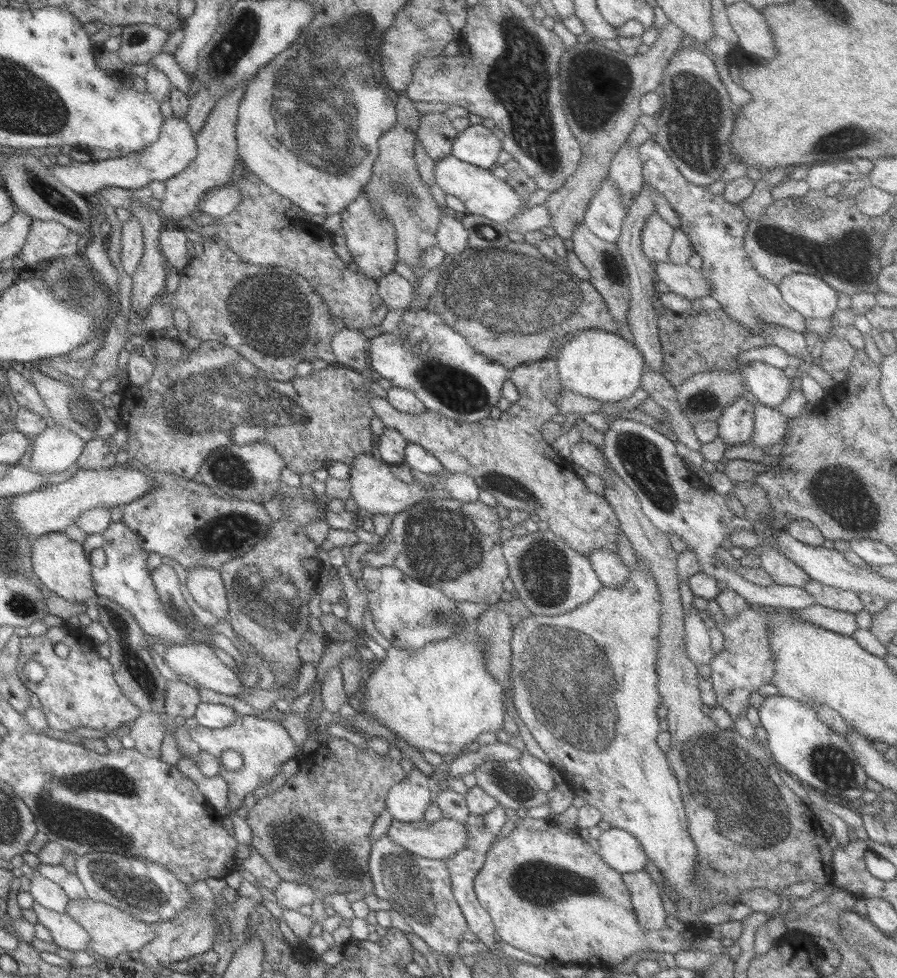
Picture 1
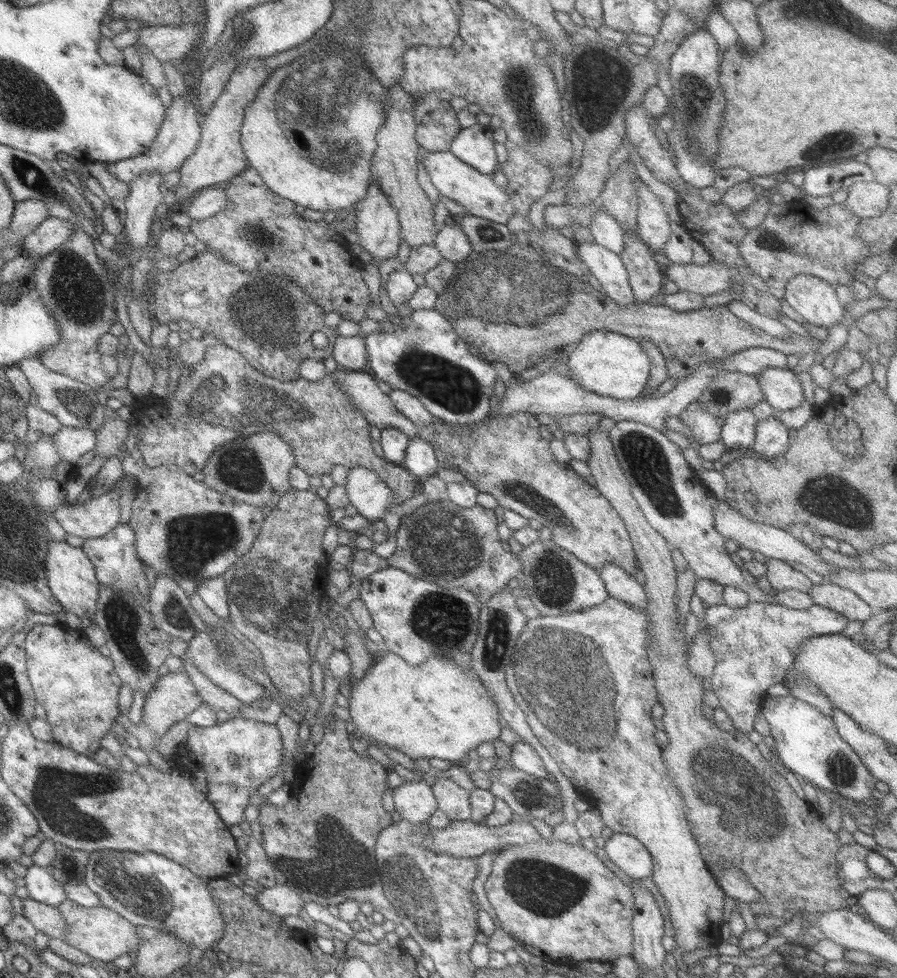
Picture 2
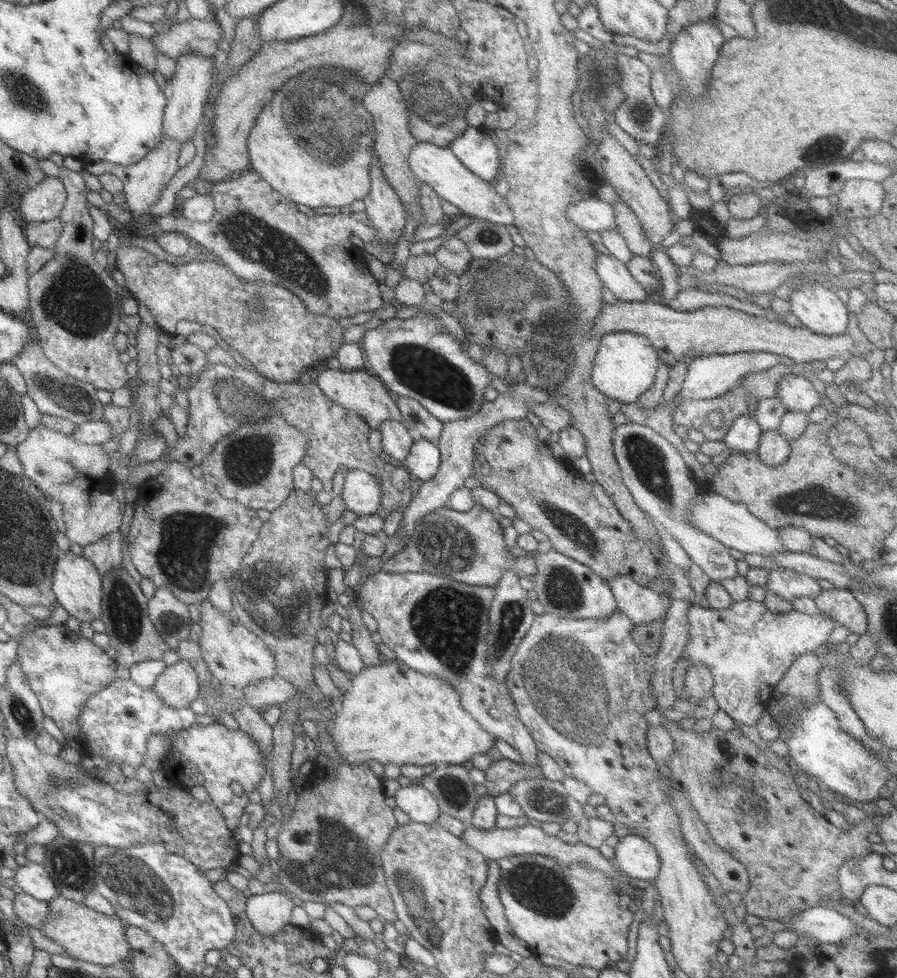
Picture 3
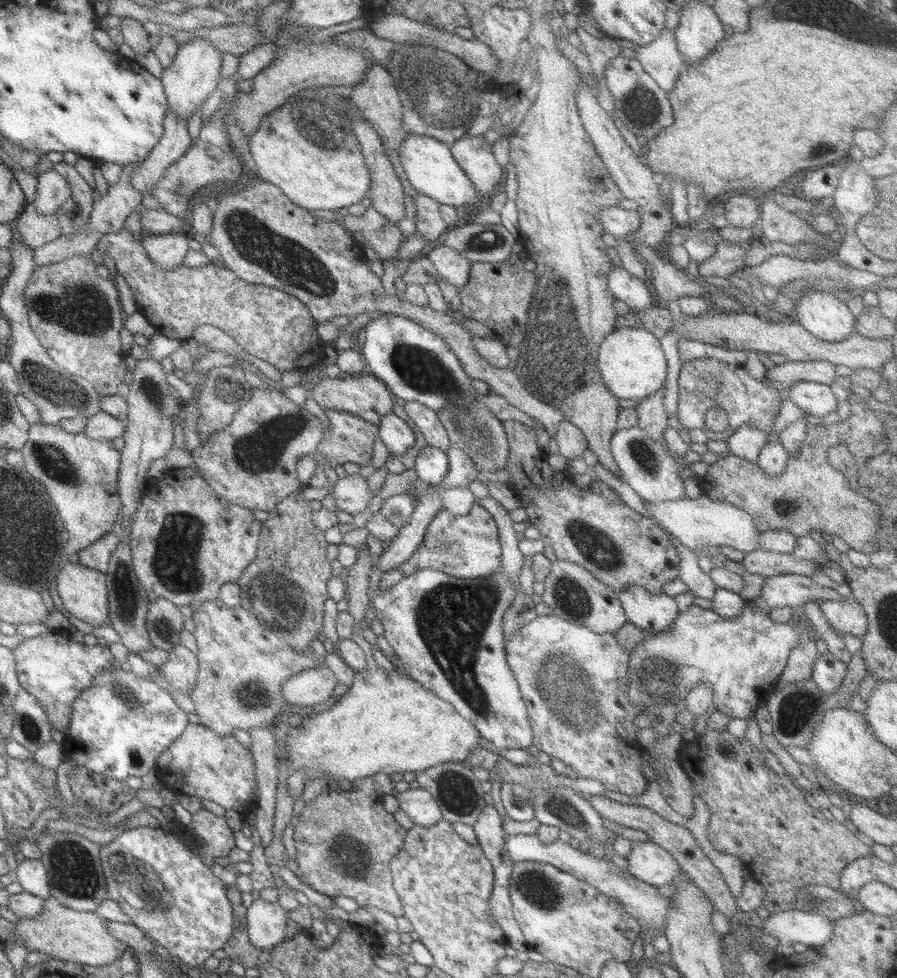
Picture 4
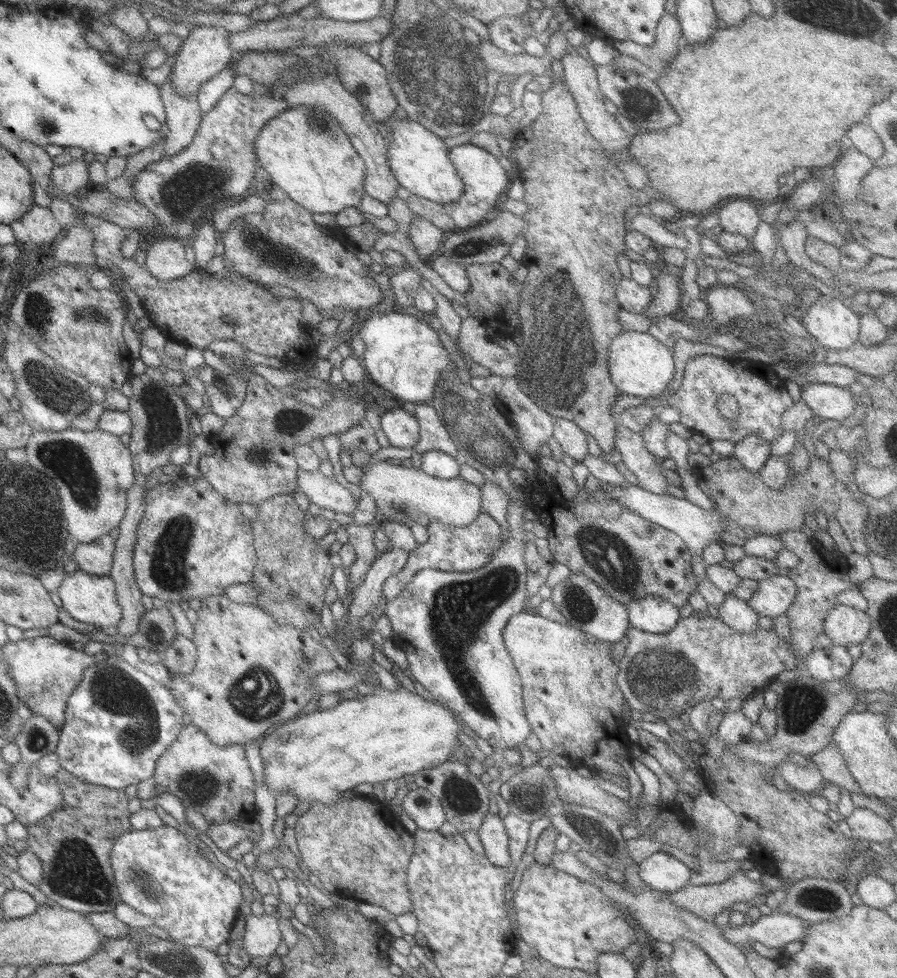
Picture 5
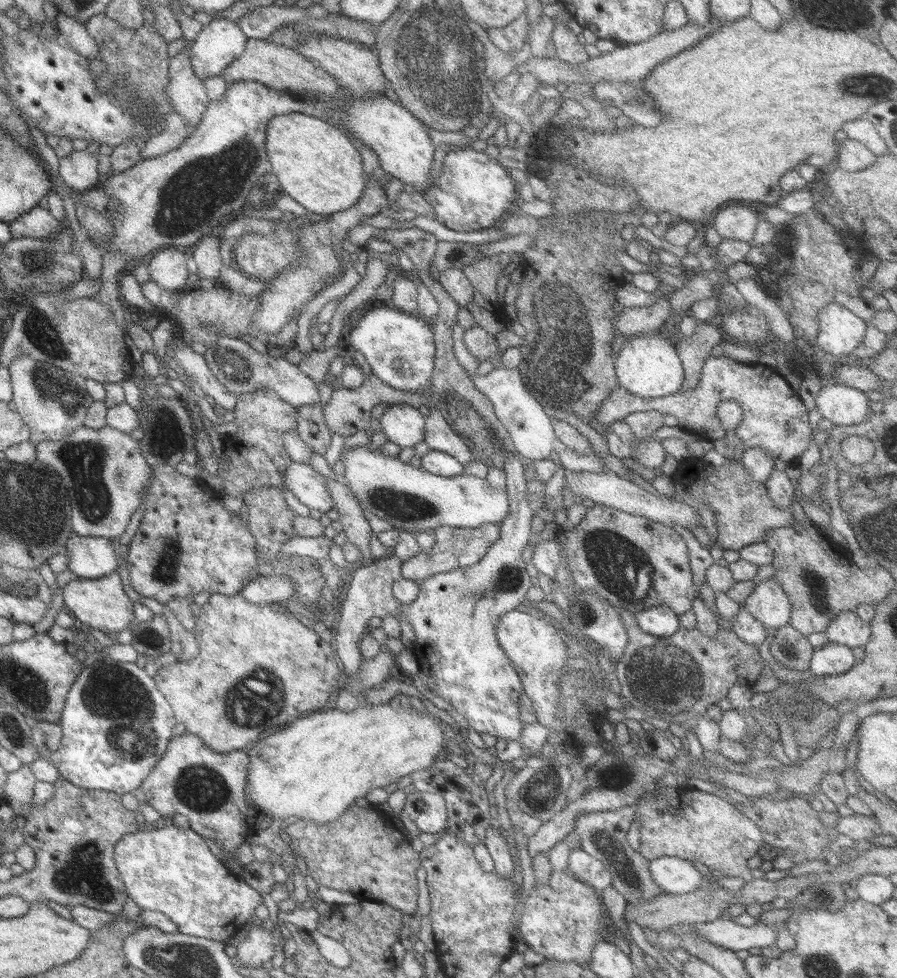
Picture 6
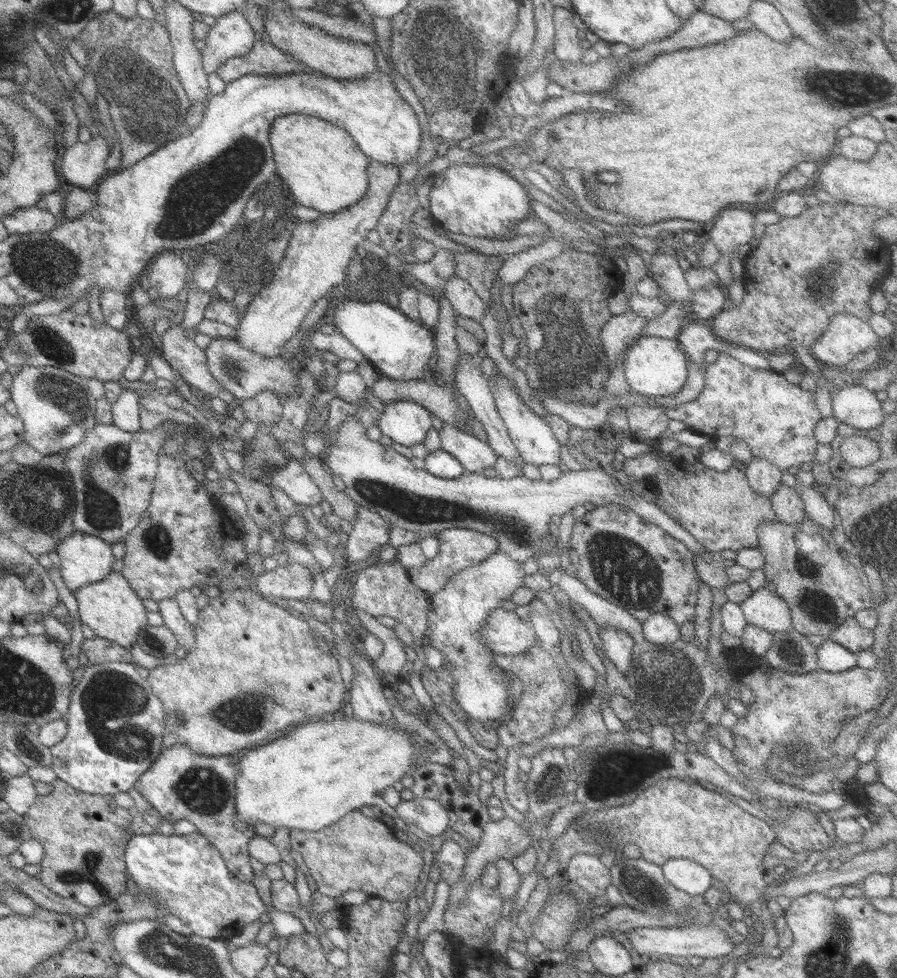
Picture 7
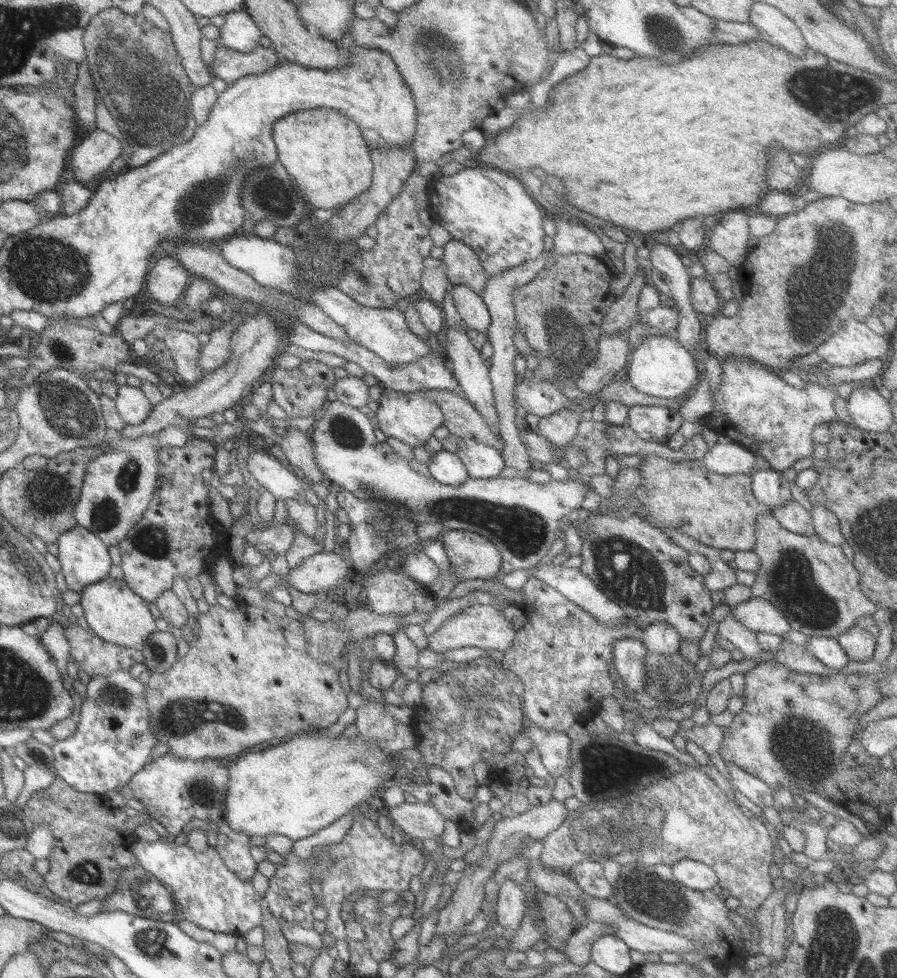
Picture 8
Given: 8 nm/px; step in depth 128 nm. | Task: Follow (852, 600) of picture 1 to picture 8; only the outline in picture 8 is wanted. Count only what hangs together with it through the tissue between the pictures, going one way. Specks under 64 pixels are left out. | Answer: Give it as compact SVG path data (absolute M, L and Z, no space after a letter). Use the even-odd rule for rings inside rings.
M853 625L834 639L847 655L847 659L861 663L872 658L876 639L865 629Z

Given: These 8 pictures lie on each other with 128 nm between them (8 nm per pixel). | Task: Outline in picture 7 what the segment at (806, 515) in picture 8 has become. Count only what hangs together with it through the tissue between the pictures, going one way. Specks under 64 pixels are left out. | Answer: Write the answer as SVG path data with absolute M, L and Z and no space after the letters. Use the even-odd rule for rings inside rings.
M779 485L768 497L775 520L786 525L800 525L804 520L803 504L794 489Z

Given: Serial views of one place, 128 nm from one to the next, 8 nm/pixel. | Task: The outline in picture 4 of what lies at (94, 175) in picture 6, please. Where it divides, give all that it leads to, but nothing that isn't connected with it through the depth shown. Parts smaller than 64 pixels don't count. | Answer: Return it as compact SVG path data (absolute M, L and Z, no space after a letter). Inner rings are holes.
M53 169L36 177L35 197L30 206L41 215L53 215L70 196L69 184L61 174Z

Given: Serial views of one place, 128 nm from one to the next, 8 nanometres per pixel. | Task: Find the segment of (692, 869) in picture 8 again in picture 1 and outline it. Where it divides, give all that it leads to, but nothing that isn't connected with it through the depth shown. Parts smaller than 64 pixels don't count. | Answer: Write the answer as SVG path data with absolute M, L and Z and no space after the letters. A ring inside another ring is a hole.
M609 828L597 838L600 859L621 874L641 871L647 862L643 849L633 836L617 828Z

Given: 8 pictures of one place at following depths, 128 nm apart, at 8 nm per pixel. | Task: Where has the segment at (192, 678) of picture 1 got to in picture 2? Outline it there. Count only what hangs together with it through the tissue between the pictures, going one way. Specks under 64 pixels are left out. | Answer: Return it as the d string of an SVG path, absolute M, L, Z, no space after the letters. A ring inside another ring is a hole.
M195 632L187 641L183 652L195 668L207 677L213 685L221 688L223 692L233 696L239 703L258 705L265 697L270 699L268 692L259 684L242 673L232 672L227 663L217 655L213 641L205 632Z

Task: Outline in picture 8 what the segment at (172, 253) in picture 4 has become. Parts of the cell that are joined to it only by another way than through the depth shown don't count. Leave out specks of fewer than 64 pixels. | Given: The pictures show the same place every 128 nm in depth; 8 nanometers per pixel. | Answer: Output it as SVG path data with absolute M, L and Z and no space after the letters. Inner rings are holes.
M163 251L145 276L145 290L152 301L166 306L177 305L188 275L169 252Z

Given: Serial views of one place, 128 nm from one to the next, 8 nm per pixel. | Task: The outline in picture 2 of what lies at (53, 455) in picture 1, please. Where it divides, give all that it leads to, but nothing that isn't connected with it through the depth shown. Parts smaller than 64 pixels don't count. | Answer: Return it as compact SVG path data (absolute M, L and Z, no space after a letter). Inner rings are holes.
M62 426L53 435L53 446L61 460L74 462L95 445L95 432L87 428L71 428Z

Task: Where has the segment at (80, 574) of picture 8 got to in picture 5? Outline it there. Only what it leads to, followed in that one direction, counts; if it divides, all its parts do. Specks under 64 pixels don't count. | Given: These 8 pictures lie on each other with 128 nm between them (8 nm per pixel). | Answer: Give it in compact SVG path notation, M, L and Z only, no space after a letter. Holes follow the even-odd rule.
M104 534L87 544L76 544L71 559L76 564L76 570L92 575L109 574L114 540L111 536Z

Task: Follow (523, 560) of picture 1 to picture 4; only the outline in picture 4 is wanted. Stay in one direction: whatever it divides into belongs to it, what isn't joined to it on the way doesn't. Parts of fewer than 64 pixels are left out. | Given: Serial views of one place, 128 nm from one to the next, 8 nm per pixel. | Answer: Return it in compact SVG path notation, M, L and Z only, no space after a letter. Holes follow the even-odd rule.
M566 560L551 561L551 567L543 579L543 593L540 597L551 614L571 624L583 625L597 634L615 634L619 627L627 623L617 594L601 584L585 568L581 568L581 565Z

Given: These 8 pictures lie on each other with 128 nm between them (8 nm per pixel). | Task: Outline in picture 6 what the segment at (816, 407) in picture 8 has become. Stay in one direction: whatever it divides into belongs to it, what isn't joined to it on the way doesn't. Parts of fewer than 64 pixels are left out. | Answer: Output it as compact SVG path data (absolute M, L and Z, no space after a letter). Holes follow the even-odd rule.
M708 357L703 361L701 375L689 390L677 391L657 398L641 398L627 392L625 388L615 387L607 398L595 408L595 423L608 427L612 422L622 420L626 414L654 410L663 416L669 414L677 420L678 426L687 431L693 430L709 441L714 441L724 433L715 414L715 407L721 400L733 399L742 410L741 420L733 432L745 447L761 448L772 458L780 458L786 464L805 464L805 452L815 431L810 426L808 410L799 396L787 384L785 378L768 366L735 362L725 357Z

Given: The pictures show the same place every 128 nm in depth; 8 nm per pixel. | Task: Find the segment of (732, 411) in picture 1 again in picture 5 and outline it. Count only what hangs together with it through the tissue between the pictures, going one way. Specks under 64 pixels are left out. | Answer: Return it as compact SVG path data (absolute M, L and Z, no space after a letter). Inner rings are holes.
M747 434L733 445L735 460L743 465L743 468L752 473L758 473L761 465L769 457L770 444L766 443L760 436Z

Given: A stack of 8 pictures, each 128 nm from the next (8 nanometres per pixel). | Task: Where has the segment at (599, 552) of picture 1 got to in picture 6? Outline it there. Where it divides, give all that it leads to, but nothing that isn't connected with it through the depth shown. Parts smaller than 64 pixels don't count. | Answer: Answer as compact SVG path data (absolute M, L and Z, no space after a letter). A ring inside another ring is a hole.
M666 606L646 608L633 616L644 633L659 638L671 636L680 627L678 616Z

